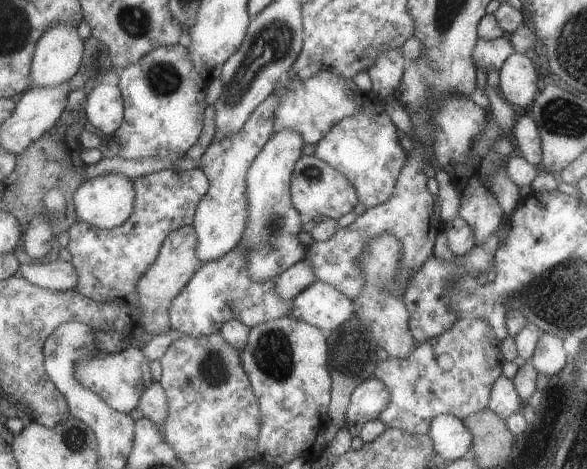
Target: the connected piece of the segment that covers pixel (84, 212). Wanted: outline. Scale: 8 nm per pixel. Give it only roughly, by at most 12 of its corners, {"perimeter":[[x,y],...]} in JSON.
{"perimeter":[[124,173],[87,180],[75,194],[78,219],[101,229],[135,211]]}

